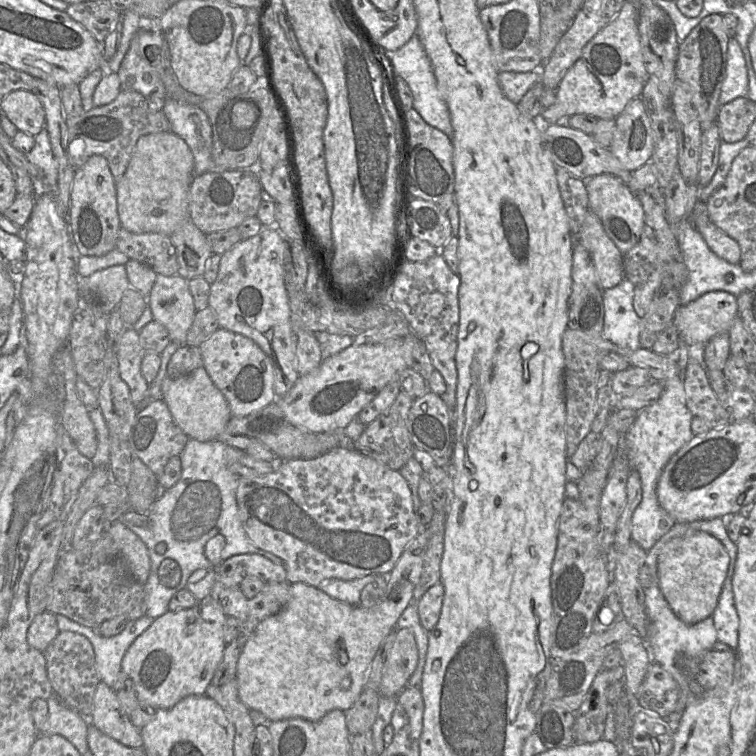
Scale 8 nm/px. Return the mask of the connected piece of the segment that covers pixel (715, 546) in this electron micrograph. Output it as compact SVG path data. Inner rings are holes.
M699 531L674 538L658 554L658 585L672 611L692 625L711 617L727 575L729 555L713 535Z

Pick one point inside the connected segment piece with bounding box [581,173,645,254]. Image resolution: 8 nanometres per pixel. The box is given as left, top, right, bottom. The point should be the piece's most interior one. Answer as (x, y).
(620, 211)

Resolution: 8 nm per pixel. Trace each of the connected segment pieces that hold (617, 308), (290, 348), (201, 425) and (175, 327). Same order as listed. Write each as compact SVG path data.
M626 277L615 287L603 290L602 337L629 350L640 348L641 318L633 308L635 285Z
M264 227L258 234L252 237L245 238L233 246L230 250L221 255L220 267L217 279L211 284L210 295L209 295L209 306L215 311L218 319L219 326L230 330L235 333L245 335L254 340L261 349L270 358L274 371L274 392L276 399L283 397L295 384L300 377L297 370L297 359L296 359L296 346L294 344L294 335L292 331L291 318L290 318L290 305L288 293L284 283L284 241L277 227Z
M204 366L184 376L166 376L162 384L162 399L187 437L201 442L217 439L232 416L225 397L214 385Z
M157 274L148 303L154 320L168 330L171 341L179 345L186 344L197 312L189 280L178 274Z

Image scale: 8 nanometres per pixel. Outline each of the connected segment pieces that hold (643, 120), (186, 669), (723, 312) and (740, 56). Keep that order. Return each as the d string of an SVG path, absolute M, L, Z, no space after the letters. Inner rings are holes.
M641 95L632 99L615 118L615 129L608 149L630 172L651 160L654 131Z
M211 595L199 600L192 608L168 610L155 618L149 628L135 639L122 659L122 670L132 680L138 701L148 703L155 709L169 709L187 696L205 695L226 646L225 623L226 615Z
M711 291L686 305L680 305L672 323L681 343L689 347L696 343L706 344L715 335L729 332L738 316L737 299L726 291Z
M729 37L726 76L721 88L720 104L723 105L738 97L747 96L747 92L748 70L745 57L738 41Z

